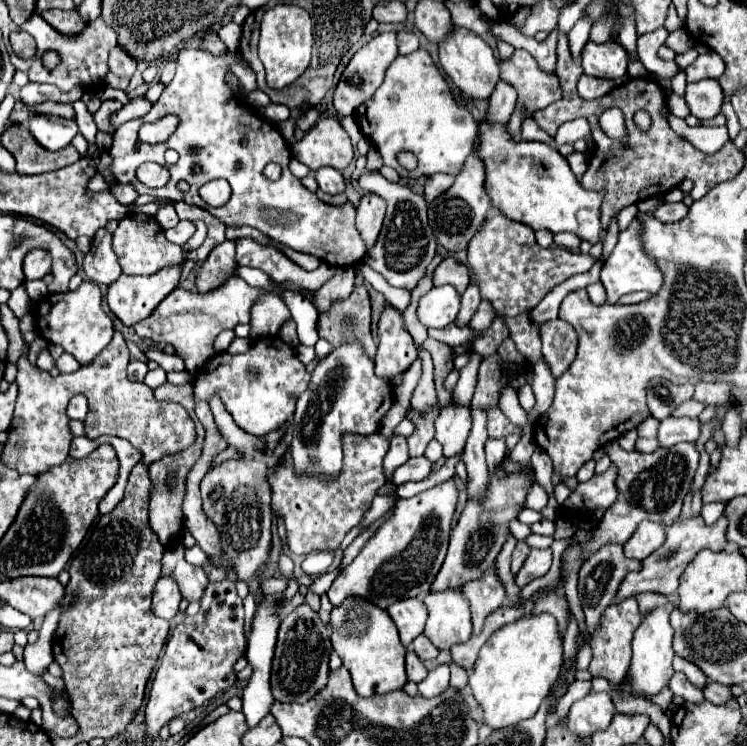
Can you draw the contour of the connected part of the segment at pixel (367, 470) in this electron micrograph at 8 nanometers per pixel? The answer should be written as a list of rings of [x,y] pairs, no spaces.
[[[379,432],[375,436],[343,436],[343,472],[335,480],[329,478],[299,478],[291,472],[291,464],[271,464],[269,484],[273,488],[271,508],[285,518],[287,546],[293,554],[309,554],[321,550],[337,550],[345,534],[359,524],[377,490],[385,484],[383,456],[389,440]]]

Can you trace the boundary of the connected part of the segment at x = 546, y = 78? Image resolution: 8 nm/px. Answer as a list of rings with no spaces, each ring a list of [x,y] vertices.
[[[515,50],[511,58],[507,60],[501,60],[501,78],[503,82],[511,84],[515,90],[517,90],[517,106],[515,106],[515,112],[511,114],[511,120],[507,122],[507,128],[509,128],[509,134],[511,134],[511,140],[519,140],[521,138],[521,124],[523,124],[523,116],[529,116],[533,118],[533,114],[537,110],[543,110],[547,108],[549,104],[557,102],[561,98],[561,86],[559,86],[559,78],[555,74],[547,74],[543,72],[535,58],[527,52],[527,50]]]

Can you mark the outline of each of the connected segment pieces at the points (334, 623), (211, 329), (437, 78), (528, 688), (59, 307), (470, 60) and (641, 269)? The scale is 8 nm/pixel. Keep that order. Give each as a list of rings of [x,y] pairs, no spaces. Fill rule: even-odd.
[[[345,600],[343,606],[333,608],[331,612],[331,644],[333,650],[343,660],[343,666],[349,670],[355,690],[359,696],[373,696],[373,694],[387,694],[393,690],[403,690],[407,684],[405,674],[405,646],[399,640],[397,626],[393,624],[391,616],[377,608],[367,600]]]
[[[231,276],[231,280],[225,280],[225,284],[207,294],[175,288],[175,292],[171,292],[171,296],[167,296],[159,304],[159,308],[151,312],[151,316],[141,320],[133,328],[145,340],[173,344],[175,354],[187,364],[187,372],[195,374],[213,356],[213,340],[219,332],[233,330],[237,324],[249,322],[251,308],[261,294],[267,294],[267,290],[253,288],[239,276]]]
[[[423,48],[407,56],[397,56],[387,70],[383,84],[377,88],[371,100],[355,110],[353,118],[357,120],[365,138],[379,148],[385,166],[395,168],[403,178],[431,176],[435,172],[455,176],[465,158],[471,154],[477,138],[477,122],[453,100],[445,78]],[[453,142],[455,148],[449,148]],[[401,150],[409,150],[417,156],[419,166],[413,172],[407,172],[403,166],[399,166],[397,152]]]
[[[525,616],[493,632],[481,648],[475,662],[469,686],[477,704],[483,708],[483,724],[493,730],[517,726],[521,720],[535,716],[541,702],[547,698],[563,664],[563,640],[557,632],[555,618]]]
[[[85,280],[77,290],[50,293],[35,306],[37,328],[53,344],[63,346],[65,352],[75,356],[79,364],[89,364],[113,338],[113,322],[101,308],[101,290],[91,280]]]
[[[457,28],[451,36],[447,36],[445,42],[439,44],[439,62],[445,74],[463,92],[463,96],[487,100],[493,94],[495,84],[499,82],[499,62],[493,50],[467,28]]]
[[[635,218],[631,222],[631,226],[619,234],[619,242],[617,242],[615,250],[603,262],[601,282],[607,290],[607,302],[609,304],[617,304],[619,296],[629,294],[629,292],[645,290],[645,292],[655,294],[661,288],[661,272],[659,272],[659,268],[655,268],[655,262],[649,256],[643,256],[643,248],[639,248],[639,232],[637,230],[639,230],[639,220]]]

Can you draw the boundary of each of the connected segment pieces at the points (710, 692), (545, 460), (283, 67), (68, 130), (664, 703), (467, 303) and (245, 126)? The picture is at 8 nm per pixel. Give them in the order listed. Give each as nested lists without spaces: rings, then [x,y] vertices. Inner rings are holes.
[[[707,682],[707,684],[703,686],[703,696],[705,696],[705,700],[709,700],[709,702],[713,702],[713,704],[723,704],[723,700],[731,698],[731,692],[729,692],[729,688],[723,686],[723,684]]]
[[[536,446],[535,452],[531,457],[531,464],[535,470],[537,481],[543,486],[548,494],[553,492],[551,483],[553,469],[549,455],[543,449]]]
[[[277,4],[269,8],[261,20],[259,58],[265,68],[266,82],[271,88],[281,89],[295,82],[312,57],[314,21],[307,10],[295,4]]]
[[[33,116],[29,122],[29,132],[43,148],[57,152],[69,146],[77,136],[77,122],[53,116]]]
[[[663,688],[659,694],[655,694],[655,696],[649,696],[649,700],[655,704],[655,706],[659,706],[661,710],[667,710],[667,706],[671,704],[671,690],[669,688]]]
[[[471,284],[471,286],[465,290],[465,294],[461,296],[461,310],[459,310],[459,314],[457,314],[455,326],[467,326],[479,304],[481,304],[479,288]]]
[[[207,50],[179,52],[174,78],[163,90],[157,104],[153,104],[153,108],[143,118],[121,124],[113,136],[113,146],[109,154],[113,158],[111,170],[117,182],[123,184],[131,182],[139,190],[139,194],[167,196],[173,202],[195,204],[199,208],[209,210],[227,226],[253,226],[271,240],[277,240],[295,252],[319,256],[331,266],[339,268],[355,266],[357,262],[363,260],[367,252],[355,228],[355,206],[351,202],[345,202],[343,206],[325,204],[313,192],[309,192],[299,182],[299,178],[291,174],[289,170],[291,150],[283,140],[281,132],[277,132],[277,126],[263,120],[257,114],[257,110],[251,110],[245,102],[241,102],[239,96],[225,82],[225,74],[231,72],[231,64],[235,62],[237,58],[233,52],[223,52],[219,56],[211,56],[211,52]],[[167,114],[175,114],[179,118],[179,128],[167,138],[167,142],[139,144],[137,132],[141,124],[159,120]],[[243,136],[247,138],[247,144],[241,144]],[[135,144],[139,144],[139,150],[135,150]],[[167,148],[179,152],[179,162],[173,166],[167,166],[163,160]],[[143,162],[157,162],[161,166],[167,166],[171,172],[171,182],[161,190],[147,188],[145,184],[141,184],[135,176],[135,170]],[[237,162],[243,162],[241,170],[235,170]],[[269,162],[277,162],[283,168],[283,176],[277,182],[271,182],[263,176],[263,168]],[[193,164],[201,164],[203,172],[191,174]],[[215,178],[225,178],[231,184],[231,198],[227,204],[219,208],[207,206],[199,196],[199,188],[207,184],[207,180]],[[181,180],[189,184],[189,192],[181,192],[177,188]]]

